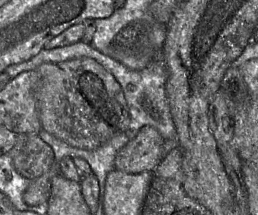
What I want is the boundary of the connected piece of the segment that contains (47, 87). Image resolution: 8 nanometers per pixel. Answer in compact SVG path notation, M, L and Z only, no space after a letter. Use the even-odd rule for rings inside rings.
M77 57L59 63L43 63L36 68L40 75L37 109L42 129L69 145L95 150L117 133L125 133L130 124L128 106L120 84L99 62L89 57Z

